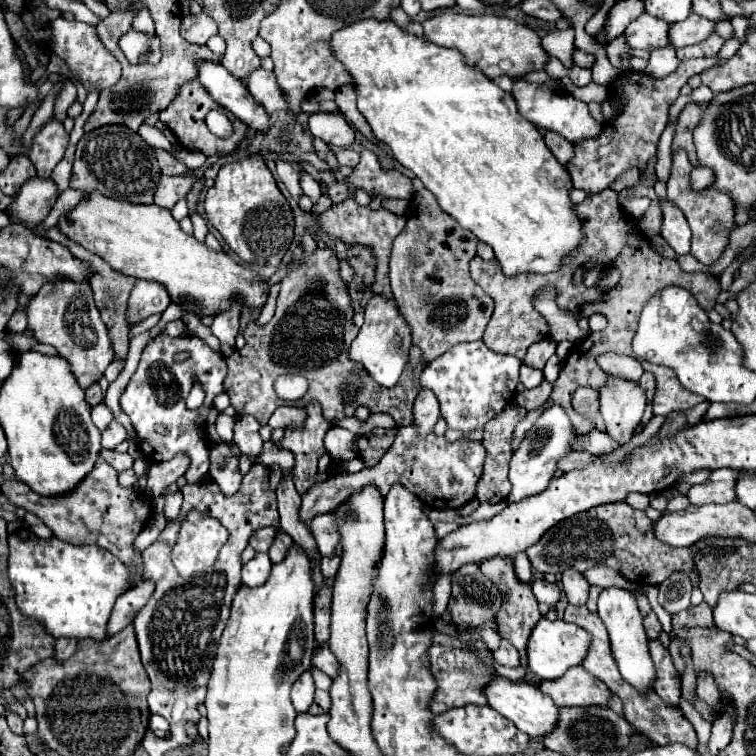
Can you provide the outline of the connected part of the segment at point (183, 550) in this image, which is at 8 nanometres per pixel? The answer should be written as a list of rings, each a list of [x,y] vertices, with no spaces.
[[[191,510],[181,522],[181,534],[173,544],[171,560],[183,578],[203,574],[217,562],[227,538],[229,532],[219,520]]]

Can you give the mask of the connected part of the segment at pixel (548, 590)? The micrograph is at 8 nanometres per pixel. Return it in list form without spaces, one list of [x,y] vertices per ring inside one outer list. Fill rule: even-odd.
[[[535,580],[533,582],[533,594],[535,594],[537,602],[545,602],[549,606],[555,606],[561,598],[561,590],[557,588],[557,584],[549,584],[545,580]]]

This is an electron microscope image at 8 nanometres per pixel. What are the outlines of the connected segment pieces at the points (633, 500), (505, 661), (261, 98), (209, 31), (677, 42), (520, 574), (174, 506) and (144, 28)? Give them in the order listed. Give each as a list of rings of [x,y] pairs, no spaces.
[[[629,494],[627,496],[627,504],[635,510],[647,510],[649,508],[649,496],[643,494]]]
[[[501,638],[499,648],[493,650],[493,658],[495,658],[497,662],[501,662],[503,666],[519,666],[519,652],[517,652],[515,646],[513,646],[509,640],[505,640],[505,638]]]
[[[263,68],[255,70],[255,74],[251,74],[251,78],[245,82],[249,92],[253,94],[253,98],[269,112],[277,112],[277,110],[287,110],[287,98],[283,94],[283,90],[277,84],[277,78],[273,72],[267,72]]]
[[[185,14],[181,18],[181,36],[189,44],[205,44],[211,36],[217,34],[217,24],[207,18],[207,14]]]
[[[691,14],[687,20],[683,20],[679,24],[671,24],[669,34],[671,34],[673,48],[693,46],[693,44],[707,40],[711,34],[715,34],[715,22],[711,22],[699,14]]]
[[[523,552],[523,554],[515,556],[515,562],[513,562],[513,566],[515,566],[515,576],[517,576],[517,580],[527,584],[527,582],[531,580],[531,564],[529,564],[529,558],[527,558],[527,554]]]
[[[177,490],[177,492],[163,492],[163,496],[165,496],[165,518],[167,520],[173,520],[173,518],[177,518],[177,514],[179,514],[179,508],[181,508],[181,492]]]
[[[139,10],[137,12],[137,16],[135,16],[135,22],[133,22],[133,28],[135,30],[141,30],[141,32],[155,32],[155,28],[153,28],[153,22],[151,22],[151,16],[147,14],[147,10]]]

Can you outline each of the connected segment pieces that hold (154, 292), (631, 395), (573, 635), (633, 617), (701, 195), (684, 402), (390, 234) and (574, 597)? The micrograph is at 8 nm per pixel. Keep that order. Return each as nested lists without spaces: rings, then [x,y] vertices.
[[[137,280],[133,290],[131,290],[129,302],[127,302],[127,322],[129,322],[129,326],[135,326],[135,324],[143,322],[151,314],[165,312],[169,302],[171,300],[167,298],[167,290],[163,290],[163,286],[159,286],[157,282]]]
[[[609,374],[607,384],[599,388],[601,416],[611,434],[619,444],[627,444],[635,426],[641,422],[647,398],[639,382],[615,378]]]
[[[541,618],[535,630],[531,632],[531,640],[527,644],[527,656],[529,656],[529,670],[537,674],[541,680],[557,680],[561,678],[569,668],[583,664],[587,652],[591,646],[591,636],[587,630],[579,628],[577,624],[569,624],[565,620],[549,622],[547,618]]]
[[[607,588],[599,594],[599,616],[603,620],[603,624],[607,626],[609,638],[611,638],[611,648],[613,648],[613,656],[617,660],[619,672],[623,676],[623,680],[627,680],[631,686],[635,686],[639,692],[647,692],[649,688],[653,688],[653,680],[655,680],[655,670],[653,670],[653,660],[647,648],[647,636],[645,636],[645,628],[643,628],[643,616],[637,608],[635,602],[635,594],[621,590],[621,588]]]
[[[679,150],[673,158],[673,166],[671,166],[671,178],[667,182],[667,200],[677,206],[689,226],[691,226],[691,232],[693,232],[693,242],[691,242],[691,254],[701,262],[701,264],[715,264],[721,254],[725,252],[725,248],[729,246],[729,232],[733,230],[733,200],[721,192],[721,190],[715,190],[715,188],[705,188],[705,190],[691,190],[691,184],[689,184],[689,174],[691,174],[691,164],[687,160],[687,154],[683,150]]]
[[[643,364],[643,368],[657,378],[657,392],[653,400],[653,414],[667,416],[673,410],[687,410],[691,406],[697,406],[703,402],[697,394],[691,394],[681,386],[681,382],[675,378],[675,372],[667,370],[665,366],[657,364]]]
[[[353,198],[345,200],[343,204],[335,204],[331,206],[327,212],[321,214],[319,218],[319,228],[325,230],[327,234],[343,240],[343,242],[351,242],[351,244],[363,244],[363,246],[371,246],[373,252],[379,258],[379,266],[377,266],[377,280],[373,284],[373,294],[379,296],[387,296],[391,298],[391,288],[389,288],[389,252],[391,252],[391,242],[393,238],[405,228],[405,218],[397,216],[385,208],[379,210],[371,210],[369,206],[361,208]]]
[[[563,570],[563,590],[573,606],[583,606],[589,596],[589,582],[577,570]]]

